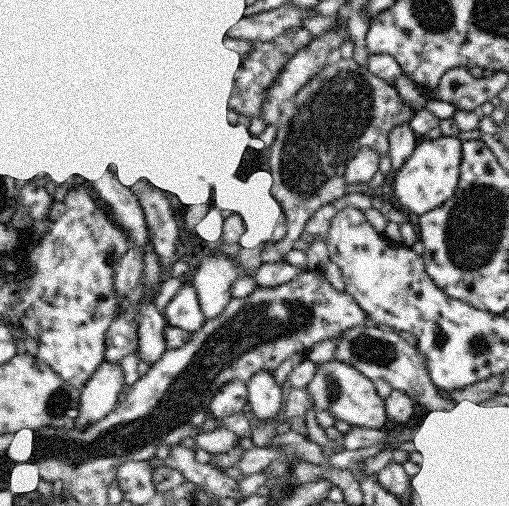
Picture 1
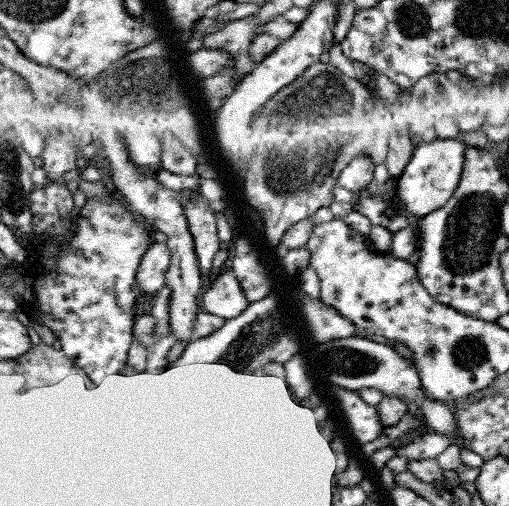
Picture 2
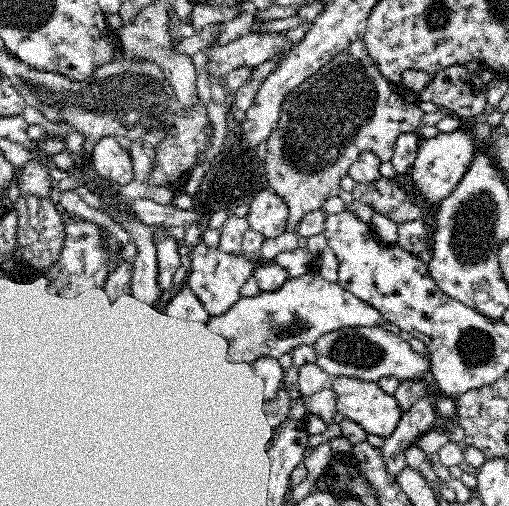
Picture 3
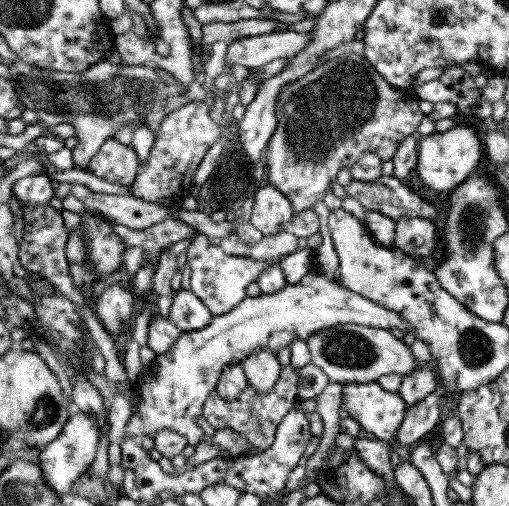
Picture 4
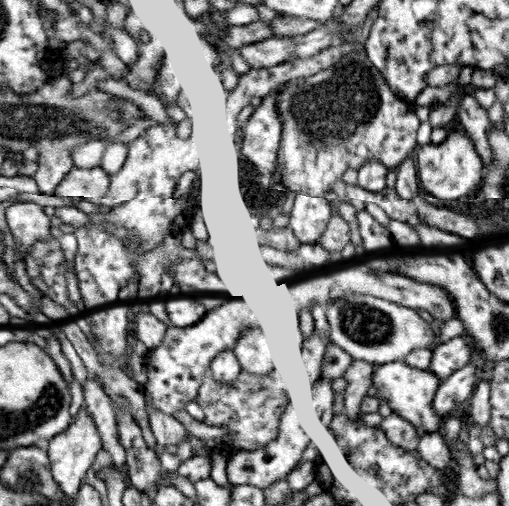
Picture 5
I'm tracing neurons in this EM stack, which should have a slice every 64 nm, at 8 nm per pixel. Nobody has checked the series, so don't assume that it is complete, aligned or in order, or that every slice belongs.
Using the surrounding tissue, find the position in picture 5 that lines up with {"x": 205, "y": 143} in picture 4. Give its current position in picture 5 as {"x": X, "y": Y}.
{"x": 177, "y": 164}

